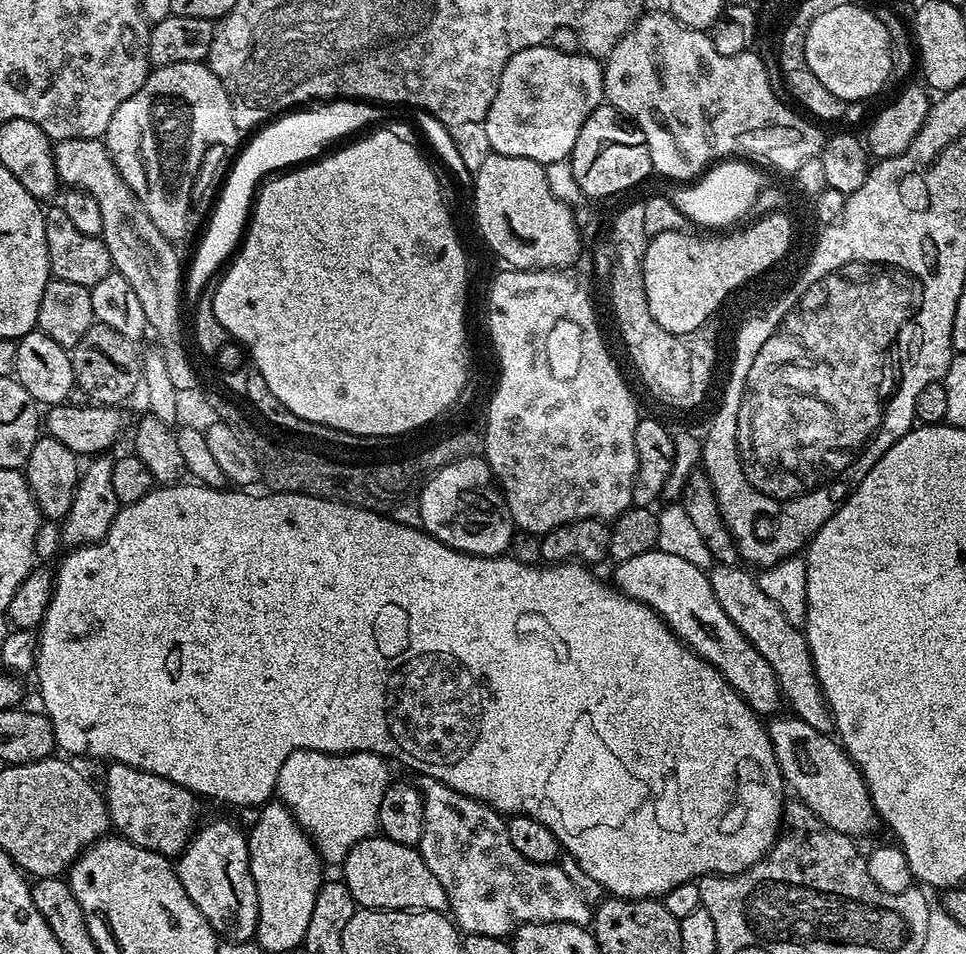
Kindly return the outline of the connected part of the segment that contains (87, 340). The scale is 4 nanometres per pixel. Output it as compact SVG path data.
M105 323L92 324L82 341L70 350L75 387L85 392L87 399L96 406L120 406L132 395L137 395L142 384L142 360L137 345L125 335L113 330Z

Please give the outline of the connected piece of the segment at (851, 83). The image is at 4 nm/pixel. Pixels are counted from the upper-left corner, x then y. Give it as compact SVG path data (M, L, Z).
M856 2L835 7L826 14L819 14L810 23L806 34L806 62L810 62L810 70L814 70L818 82L822 82L822 86L826 86L830 94L834 94L839 100L845 102L868 100L883 90L884 84L889 83L892 51L892 40L877 13L873 9L859 8Z

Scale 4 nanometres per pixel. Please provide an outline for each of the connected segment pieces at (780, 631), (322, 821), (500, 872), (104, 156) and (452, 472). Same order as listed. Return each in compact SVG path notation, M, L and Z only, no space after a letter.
M717 563L707 573L710 586L713 587L714 597L718 600L726 616L746 634L746 638L770 662L770 670L778 678L778 686L783 703L791 715L798 717L806 726L814 726L814 730L831 733L832 712L824 697L822 686L816 677L812 655L808 649L808 639L797 625L791 624L778 610L775 604L766 594L762 594L762 586L755 575L751 576L749 569L744 566Z
M301 748L290 754L286 762L282 762L282 770L278 770L276 775L275 795L279 803L286 805L292 811L292 817L307 832L325 865L343 865L346 854L350 854L350 850L354 850L358 842L362 842L367 836L377 835L382 794L386 794L390 783L388 764L389 761L385 757L377 756L375 752L337 754Z
M417 775L414 783L422 794L424 803L424 825L422 838L418 845L421 858L434 870L434 878L442 882L453 921L465 933L474 936L507 937L522 924L541 924L542 922L566 922L567 924L591 925L593 909L584 901L582 894L574 890L574 882L566 878L559 863L539 864L530 862L514 850L508 837L508 821L501 813L495 812L481 800L458 794L429 776Z
M103 139L57 140L52 157L61 185L78 188L90 194L94 202L98 202L98 210L102 210L102 239L110 250L112 267L124 275L130 286L134 286L134 294L138 294L138 303L146 314L148 327L153 333L156 331L156 336L160 339L159 347L165 359L169 356L185 355L184 328L180 325L182 264L180 268L180 260L172 249L175 248L173 241L167 240L158 230L158 226L154 226L150 214L146 214L132 187L125 182L116 168Z
M479 455L462 456L453 464L435 469L423 481L418 499L421 506L422 527L428 535L438 538L438 542L475 556L503 556L511 549L514 525L512 516L508 513L508 503L504 501L504 494L500 491L487 460Z

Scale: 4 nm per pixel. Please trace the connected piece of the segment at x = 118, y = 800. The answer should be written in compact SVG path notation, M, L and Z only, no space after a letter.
M112 762L107 767L108 773L104 776L104 784L102 783L102 795L108 804L111 827L131 844L154 850L169 858L179 857L184 847L196 835L201 823L201 801L196 793L191 792L189 788L178 786L173 780L143 772L129 764Z

